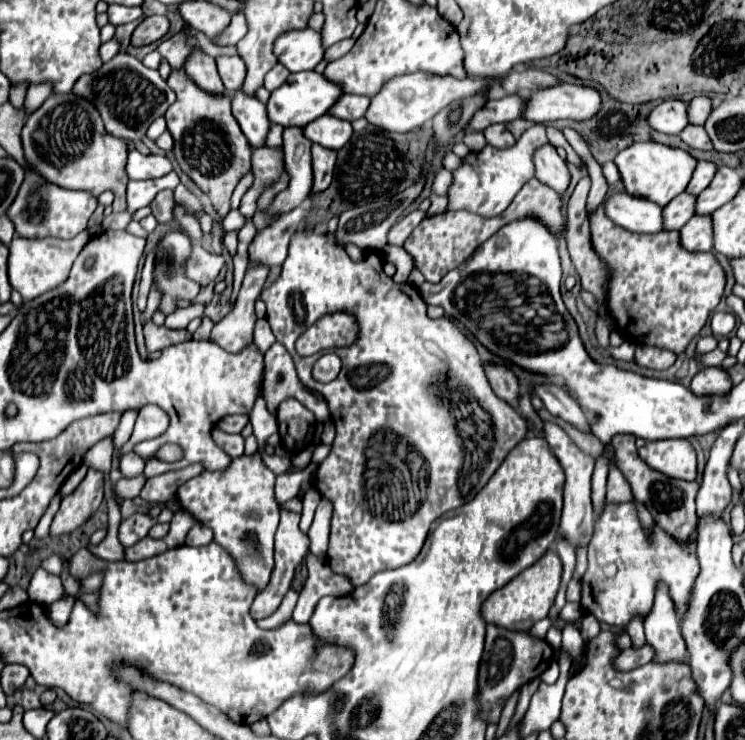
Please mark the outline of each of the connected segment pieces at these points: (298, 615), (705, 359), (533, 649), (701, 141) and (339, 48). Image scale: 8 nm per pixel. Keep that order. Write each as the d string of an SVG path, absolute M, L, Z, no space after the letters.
M308 554L308 578L304 582L304 588L300 590L300 598L296 602L292 618L296 622L308 622L318 600L322 596L342 596L352 590L350 582L344 580L344 576L338 576L330 572L330 566L326 564L326 558L316 558Z
M718 348L712 350L712 352L708 352L708 354L704 354L704 356L698 356L698 354L696 354L696 358L698 358L704 366L720 366L726 356L728 356L728 354L722 352L722 350L718 350Z
M486 626L484 654L478 670L478 718L486 724L498 724L508 698L526 682L538 678L552 662L554 650L546 640L534 640L528 632L510 632L498 626Z
M690 124L690 126L686 126L686 128L682 130L680 138L682 138L688 146L692 146L692 148L700 148L700 150L714 150L712 140L710 140L710 136L706 134L704 126L692 126L692 124Z
M350 37L346 38L346 40L342 40L342 42L338 42L338 44L334 44L334 46L330 46L330 48L326 50L326 56L324 56L324 58L326 58L328 62L332 62L334 58L344 56L344 54L346 54L346 52L348 52L348 50L354 46L355 42L356 39Z

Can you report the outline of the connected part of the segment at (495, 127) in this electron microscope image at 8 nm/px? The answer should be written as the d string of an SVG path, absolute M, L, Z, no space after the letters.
M492 124L484 130L484 136L488 140L488 144L495 148L508 148L515 144L516 140L504 124Z

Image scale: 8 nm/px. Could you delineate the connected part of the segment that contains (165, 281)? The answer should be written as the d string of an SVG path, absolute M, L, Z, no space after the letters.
M168 232L160 240L160 248L156 252L154 280L164 294L160 302L160 310L164 314L176 310L174 296L194 298L200 290L200 284L190 284L190 280L182 276L182 262L186 258L186 252L190 252L190 240L184 232Z

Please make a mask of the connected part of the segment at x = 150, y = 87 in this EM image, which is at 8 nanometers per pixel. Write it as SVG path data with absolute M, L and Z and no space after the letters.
M145 15L138 20L122 24L116 28L116 40L120 42L120 50L118 54L104 62L96 72L90 72L86 76L80 76L72 88L72 94L82 96L86 100L90 100L96 110L100 112L102 120L104 120L104 128L110 136L126 140L128 144L134 144L136 150L140 150L144 154L144 150L148 150L142 142L148 126L166 114L166 110L174 104L176 96L174 92L168 88L168 84L160 78L160 74L152 68L146 68L138 58L130 56L126 52L126 48L130 46L130 36L134 32L134 28L146 18Z

